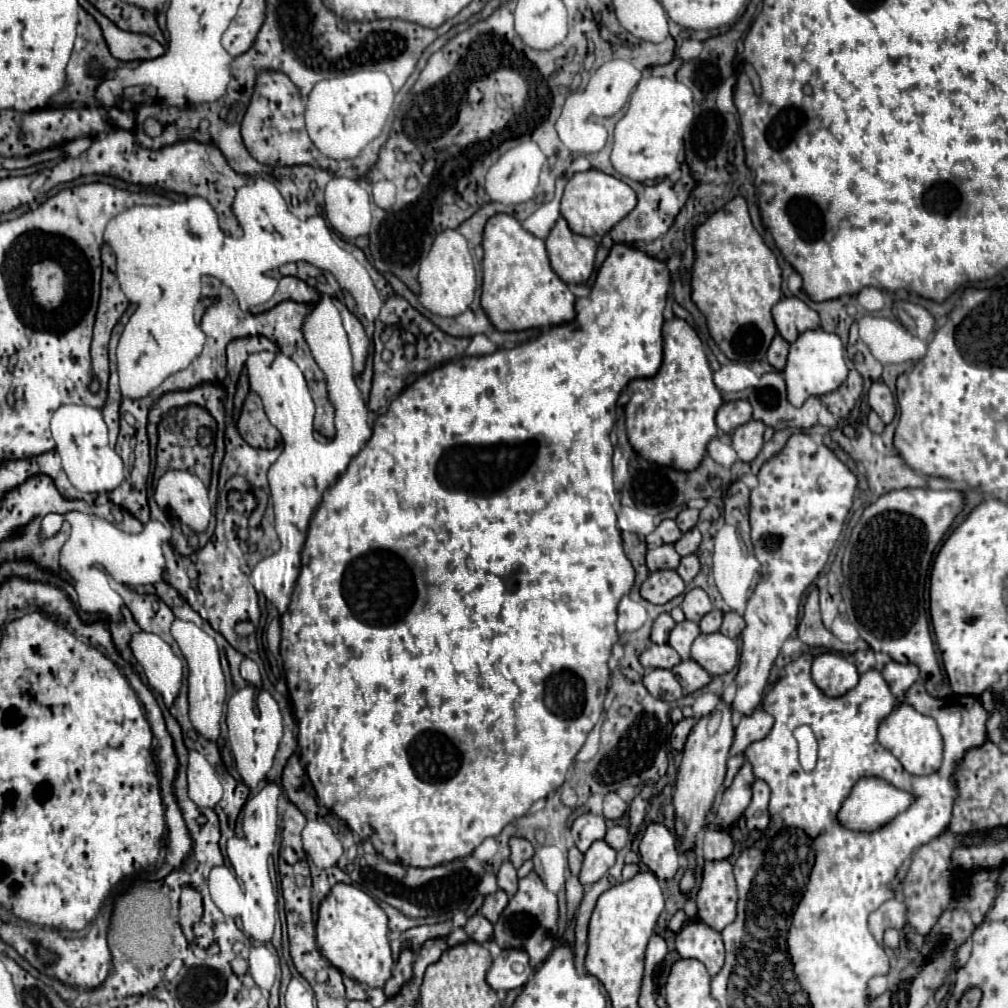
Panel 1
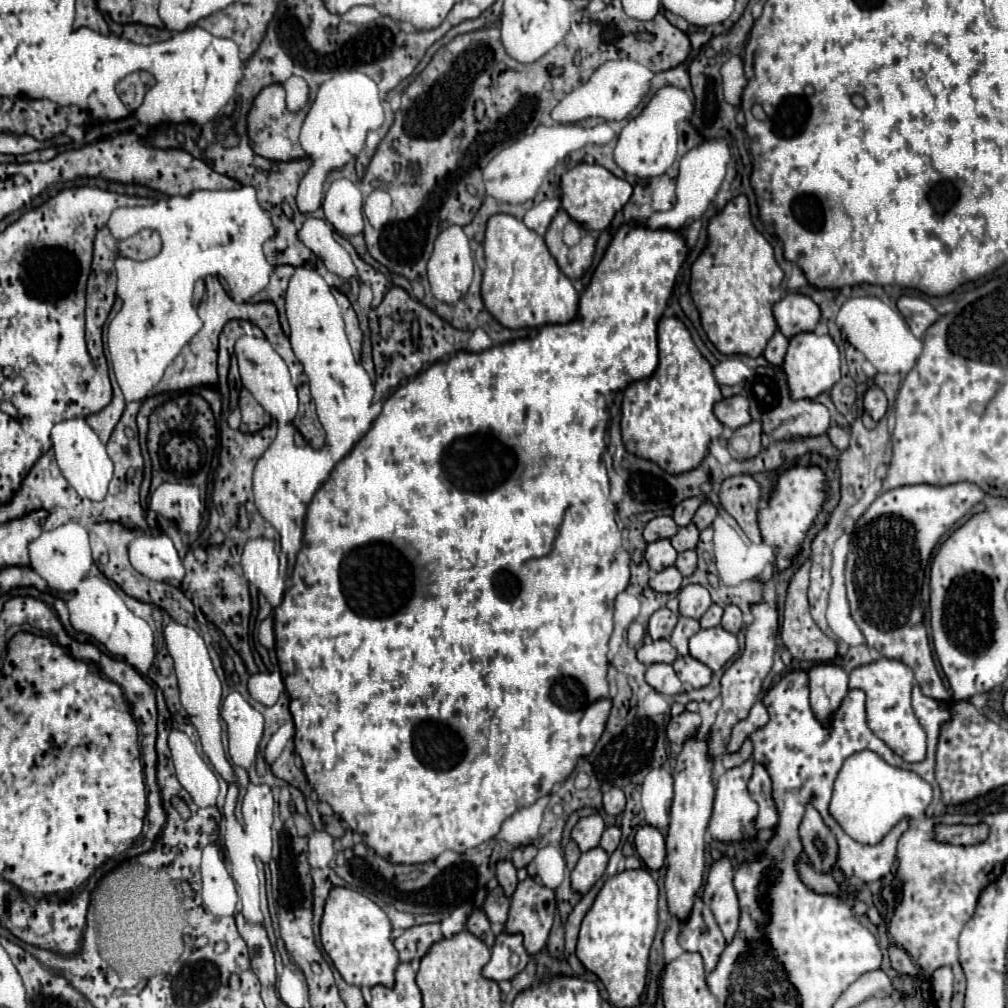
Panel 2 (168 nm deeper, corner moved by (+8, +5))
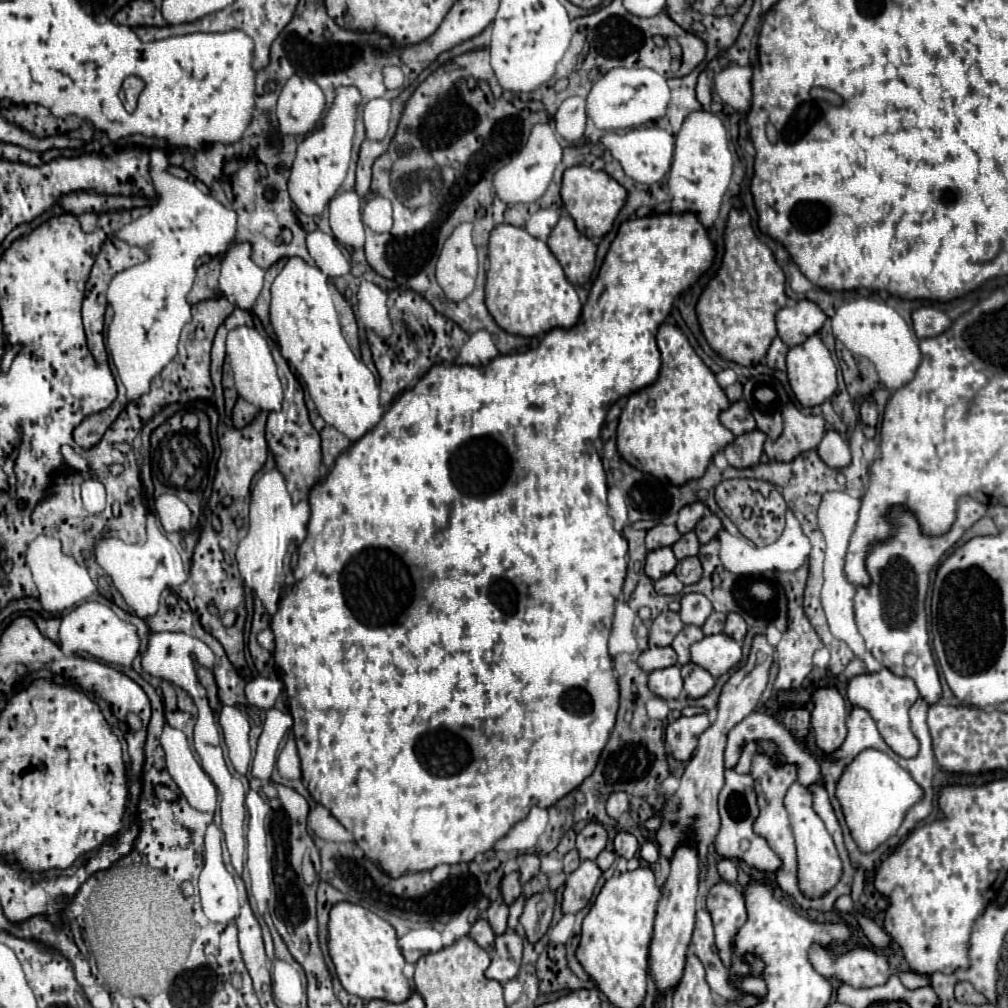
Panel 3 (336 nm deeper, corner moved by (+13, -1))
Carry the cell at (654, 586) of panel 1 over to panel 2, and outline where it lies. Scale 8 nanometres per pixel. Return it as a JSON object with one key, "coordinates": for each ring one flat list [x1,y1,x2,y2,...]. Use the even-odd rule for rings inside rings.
{"coordinates":[[669,566,661,572,651,574,649,584,655,592,667,592,669,594,669,592,677,592,681,588,681,580,683,580,683,576,679,574,679,570,675,566]]}

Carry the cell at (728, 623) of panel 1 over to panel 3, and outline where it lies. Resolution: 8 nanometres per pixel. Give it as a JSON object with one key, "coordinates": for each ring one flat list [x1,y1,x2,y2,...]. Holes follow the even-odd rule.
{"coordinates":[[728,614,724,634,732,636,736,642,742,642,744,636,746,636,746,630,748,630,748,626,746,626,746,622,744,622,744,618,740,614]]}

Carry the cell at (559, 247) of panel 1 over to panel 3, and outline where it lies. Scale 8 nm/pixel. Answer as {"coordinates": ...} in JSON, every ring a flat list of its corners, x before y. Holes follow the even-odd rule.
{"coordinates":[[562,214,554,226,548,248,554,252,572,284,582,286,590,280,596,264,596,244,576,230,576,222,568,214]]}

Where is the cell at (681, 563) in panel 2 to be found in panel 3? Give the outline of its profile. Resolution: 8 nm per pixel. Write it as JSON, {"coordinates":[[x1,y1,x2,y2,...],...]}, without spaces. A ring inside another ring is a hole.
{"coordinates":[[684,558,684,560,678,562,674,574,678,576,680,582,684,582,684,584,694,584,694,582,698,582,700,576,702,576,702,564,700,564,698,558]]}

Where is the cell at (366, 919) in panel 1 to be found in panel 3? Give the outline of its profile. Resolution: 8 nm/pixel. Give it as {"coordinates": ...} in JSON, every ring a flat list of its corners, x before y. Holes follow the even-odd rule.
{"coordinates":[[338,902,330,910,328,922,328,952,336,966,336,976,340,978,346,992,362,1000,386,1000,386,1002,404,1002,412,994,412,986,404,976,404,956,398,946,396,930,376,916,374,912,350,904]]}

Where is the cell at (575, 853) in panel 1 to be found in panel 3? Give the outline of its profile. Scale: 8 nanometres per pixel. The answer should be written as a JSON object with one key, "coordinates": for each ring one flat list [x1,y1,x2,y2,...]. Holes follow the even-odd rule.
{"coordinates":[[570,850,570,852,564,856,564,874,572,874,578,866,580,866,580,856,578,856,576,850]]}

